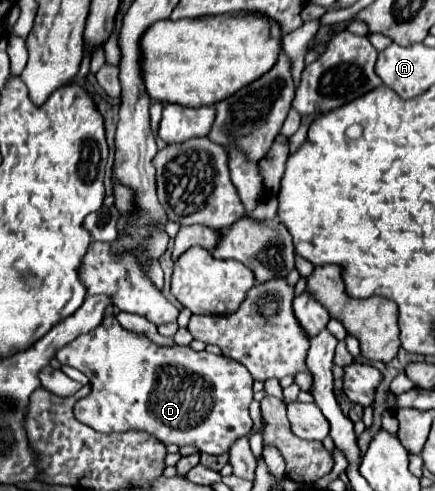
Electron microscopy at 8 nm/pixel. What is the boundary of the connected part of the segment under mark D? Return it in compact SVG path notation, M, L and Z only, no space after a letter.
M105 317L99 327L85 335L79 335L75 341L57 351L57 359L61 365L71 365L89 377L91 393L77 401L75 417L95 431L145 431L163 445L193 445L201 453L223 455L253 427L253 421L249 417L249 405L253 401L253 379L243 365L223 355L217 357L207 351L193 351L191 347L159 347L147 335L123 329L117 317Z

